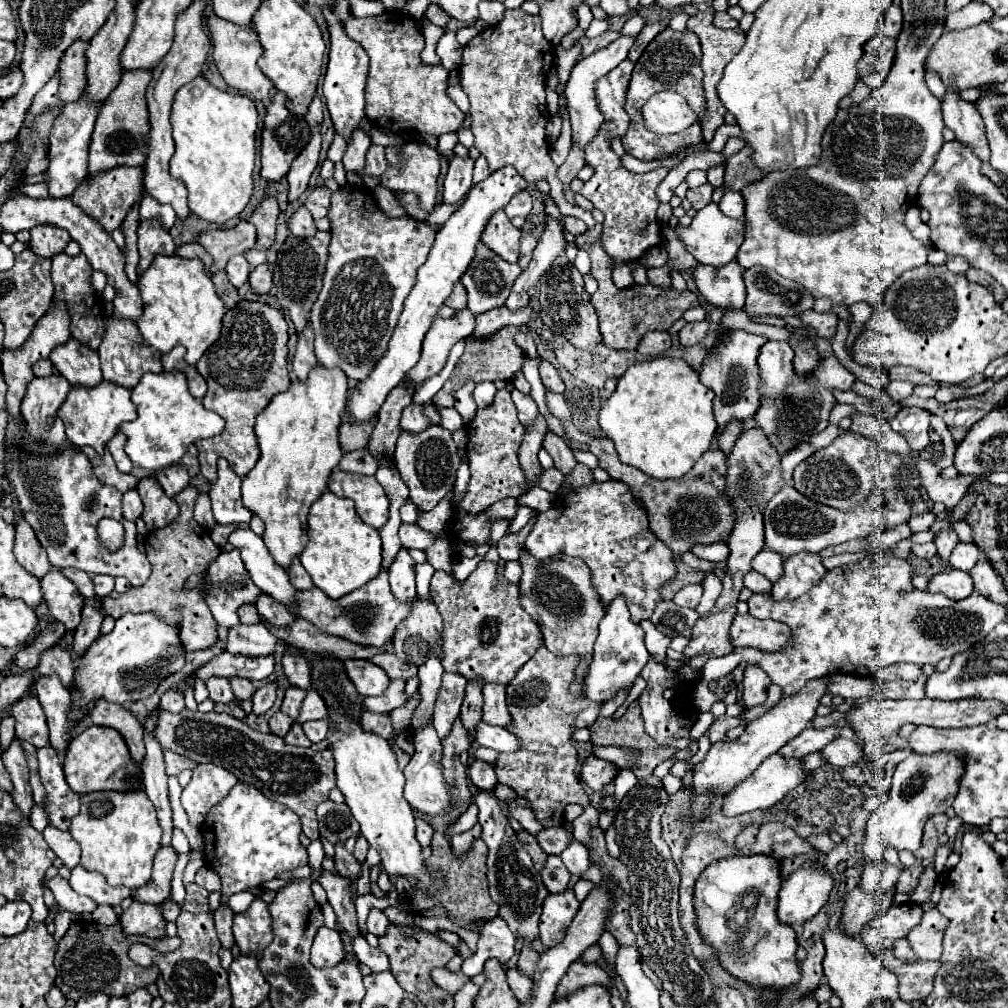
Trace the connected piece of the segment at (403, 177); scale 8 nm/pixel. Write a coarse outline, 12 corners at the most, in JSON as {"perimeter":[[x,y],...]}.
{"perimeter":[[422,142],[388,146],[382,184],[416,192],[432,212],[438,152]]}

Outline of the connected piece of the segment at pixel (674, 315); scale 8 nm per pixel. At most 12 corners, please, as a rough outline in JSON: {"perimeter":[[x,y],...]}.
{"perimeter":[[602,224],[576,236],[598,290],[602,344],[636,350],[644,332],[668,330],[688,308],[690,290],[612,282]]}

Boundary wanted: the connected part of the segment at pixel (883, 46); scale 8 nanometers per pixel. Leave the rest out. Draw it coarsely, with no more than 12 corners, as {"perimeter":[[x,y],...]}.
{"perimeter":[[876,32],[858,60],[858,78],[870,90],[884,84],[896,38]]}

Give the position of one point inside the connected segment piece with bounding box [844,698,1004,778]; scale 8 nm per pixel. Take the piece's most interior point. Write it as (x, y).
(874, 722)

